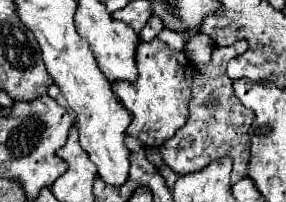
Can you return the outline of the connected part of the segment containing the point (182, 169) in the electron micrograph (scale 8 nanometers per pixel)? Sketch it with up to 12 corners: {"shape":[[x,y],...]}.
{"shape":[[245,40],[193,68],[189,122],[161,146],[179,176],[233,160],[247,176],[253,112],[233,94],[227,64]]}

